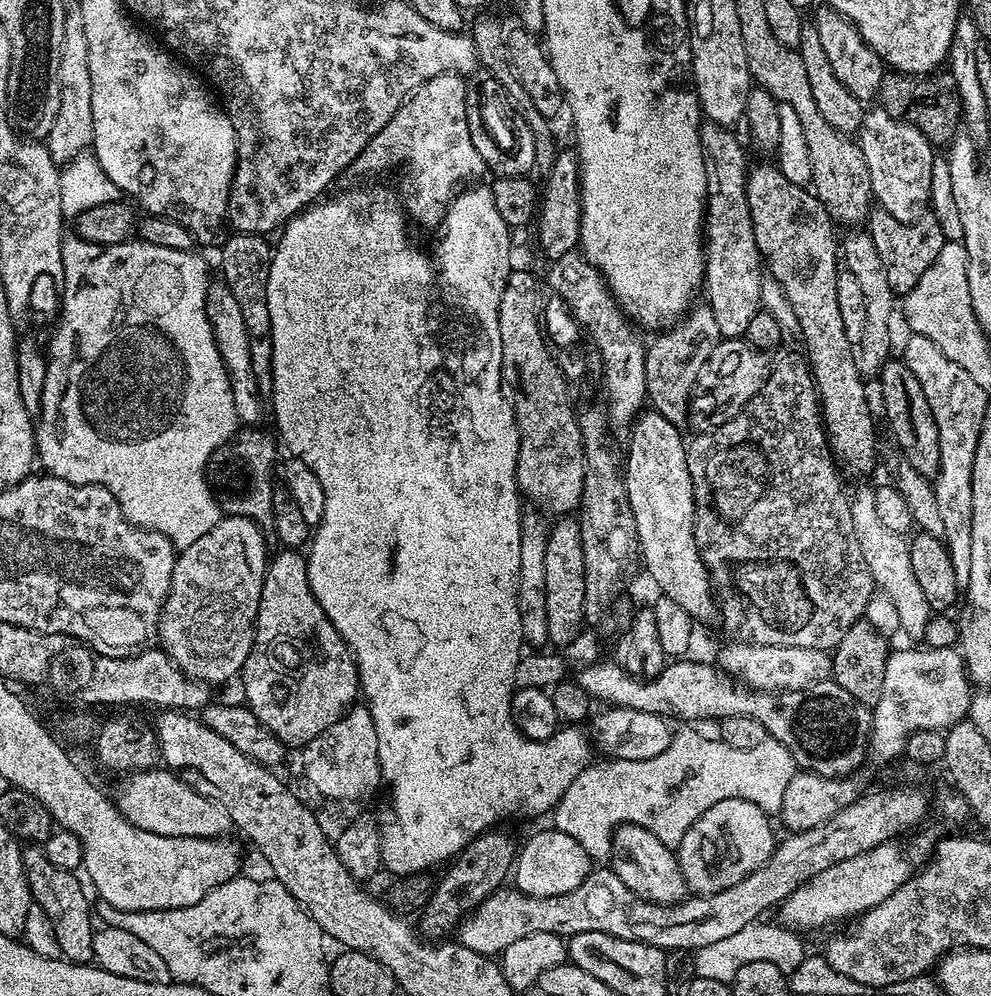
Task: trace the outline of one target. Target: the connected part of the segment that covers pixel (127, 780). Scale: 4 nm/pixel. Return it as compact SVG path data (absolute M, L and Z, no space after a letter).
M164 766L147 768L144 772L134 772L123 777L124 780L116 788L114 803L117 810L124 815L134 826L142 830L150 830L154 834L163 836L189 836L190 838L217 838L233 831L232 819L226 810L221 808L215 800L208 800L202 794L198 794L193 788L180 779L175 772Z

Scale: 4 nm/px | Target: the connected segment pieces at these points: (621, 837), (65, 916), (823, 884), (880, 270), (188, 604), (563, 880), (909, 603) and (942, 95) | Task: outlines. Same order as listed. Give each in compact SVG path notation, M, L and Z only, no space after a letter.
M621 824L612 833L612 855L610 867L622 882L638 898L649 900L651 904L678 904L686 896L684 875L680 869L679 855L667 848L650 830L637 824Z
M40 846L25 847L24 862L32 902L40 906L50 918L55 937L58 938L61 957L74 964L92 964L96 955L96 933L94 923L92 924L94 908L88 905L88 896L84 893L85 885L81 877L75 871L54 866L53 862L47 860L47 854Z
M920 836L916 844L904 852L900 842L887 840L882 846L874 846L874 850L866 850L854 858L846 858L810 878L794 894L790 894L778 905L780 912L779 923L785 928L793 930L805 930L804 928L818 928L822 924L828 924L831 920L842 920L846 916L859 917L869 912L874 906L886 902L898 886L902 886L914 874L912 868L912 856L927 857L933 851L933 841Z
M852 230L840 242L840 256L845 269L854 274L854 278L861 287L863 300L866 302L866 323L863 326L862 338L856 342L856 365L863 376L875 377L879 375L880 368L889 359L890 352L890 320L894 310L896 293L887 281L886 268L882 258L874 247L871 236L862 230Z
M224 516L198 542L186 546L174 562L170 590L160 612L159 647L187 676L209 686L220 684L231 676L241 675L246 658L256 637L256 615L262 598L264 570L270 559L264 553L264 536L259 524L250 518Z
M555 830L549 832L536 832L528 841L519 845L514 865L514 887L517 892L524 892L527 896L553 896L566 894L578 886L593 871L594 862L578 846L570 834L562 834Z
M871 487L860 488L856 493L851 493L850 518L854 522L854 534L858 538L858 550L862 550L866 566L870 566L873 585L894 602L894 607L898 610L900 632L922 634L934 611L927 604L926 597L918 586L917 575L914 574L913 563L910 562L909 541L883 525L878 518L875 502L875 494Z
M895 70L885 71L878 104L894 119L908 123L915 130L920 131L933 146L951 144L962 124L955 80L948 70L937 70L923 76L914 76L910 72Z

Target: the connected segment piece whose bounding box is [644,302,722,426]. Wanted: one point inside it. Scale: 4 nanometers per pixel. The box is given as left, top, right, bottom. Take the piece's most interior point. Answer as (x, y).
(674, 361)

